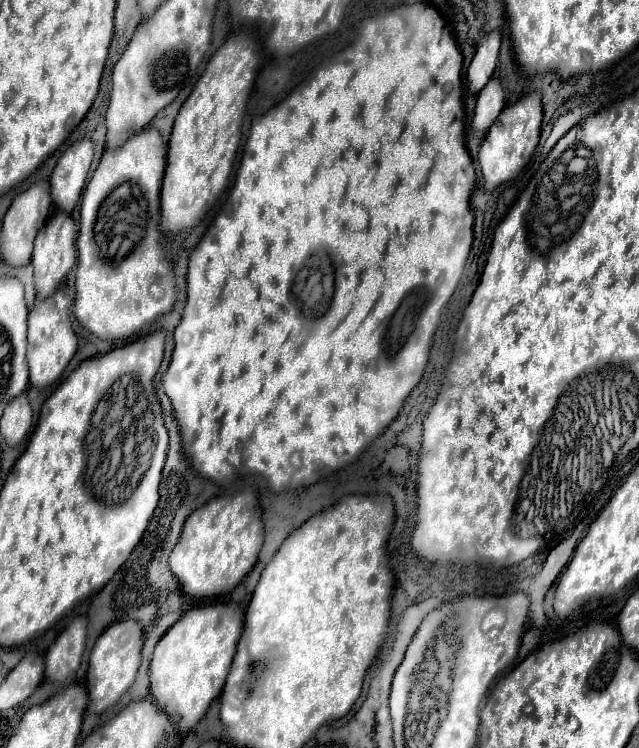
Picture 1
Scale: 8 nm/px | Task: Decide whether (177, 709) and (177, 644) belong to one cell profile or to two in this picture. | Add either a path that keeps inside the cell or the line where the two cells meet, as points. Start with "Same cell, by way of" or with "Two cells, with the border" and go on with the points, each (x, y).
Same cell, by way of (179, 678)

